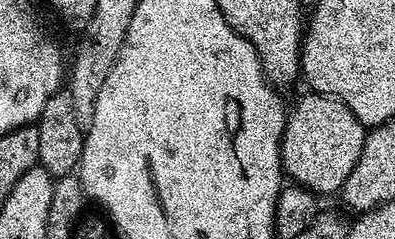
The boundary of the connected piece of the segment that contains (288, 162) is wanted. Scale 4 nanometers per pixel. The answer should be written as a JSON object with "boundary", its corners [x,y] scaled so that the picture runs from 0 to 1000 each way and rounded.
{"boundary":[[[775,393],[734,456],[716,548],[716,715],[744,766],[785,803],[856,808],[873,745],[894,728],[924,565],[922,523],[858,418]]]}

